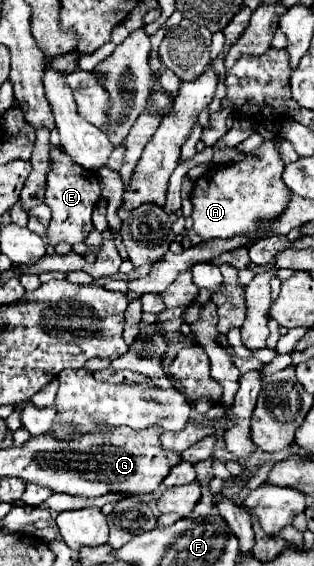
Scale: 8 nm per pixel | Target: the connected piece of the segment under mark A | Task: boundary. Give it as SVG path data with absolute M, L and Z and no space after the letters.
M272 138L272 140L264 140L256 150L252 152L242 152L244 156L238 162L226 162L226 164L216 164L212 166L212 170L208 170L204 176L200 176L194 182L192 194L190 194L190 202L192 202L192 228L184 234L184 238L180 240L182 248L190 248L202 242L210 242L214 238L234 238L234 236L246 236L248 244L260 240L258 236L258 224L262 220L274 220L274 216L278 216L278 212L282 212L282 208L286 208L286 204L290 202L290 190L286 188L286 184L282 182L282 170L284 170L284 162L282 156L278 152L282 138Z

